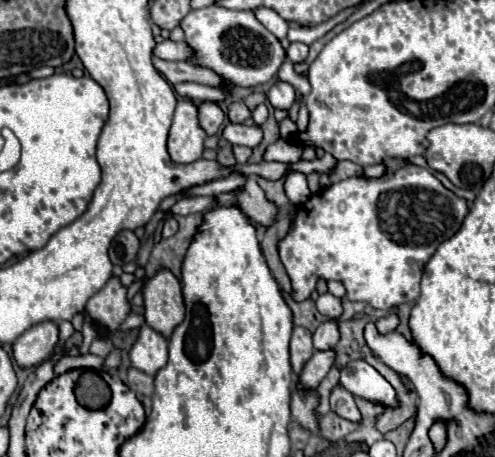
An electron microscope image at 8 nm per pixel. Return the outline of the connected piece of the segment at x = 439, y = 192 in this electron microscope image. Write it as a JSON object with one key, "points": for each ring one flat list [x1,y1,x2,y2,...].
{"points":[[414,164,396,170,390,178,366,180,358,176,340,180,298,206,286,238,278,242,280,260,292,280,292,298,296,302,304,302,314,292,316,282,324,278,342,282,348,300,360,300,380,310,412,302,420,294,422,266,426,266,444,240,452,238,460,230,466,214,468,202,464,198,444,188,430,170]]}

